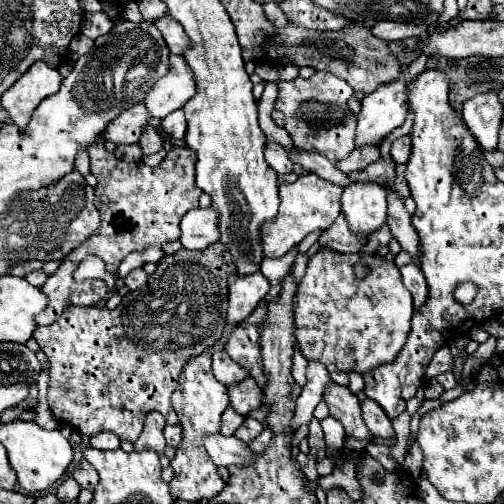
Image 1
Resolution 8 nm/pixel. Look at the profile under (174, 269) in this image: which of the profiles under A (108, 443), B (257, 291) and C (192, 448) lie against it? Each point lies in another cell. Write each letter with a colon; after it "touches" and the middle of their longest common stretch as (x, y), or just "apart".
A: touches (107, 431)
B: touches (227, 297)
C: touches (177, 383)

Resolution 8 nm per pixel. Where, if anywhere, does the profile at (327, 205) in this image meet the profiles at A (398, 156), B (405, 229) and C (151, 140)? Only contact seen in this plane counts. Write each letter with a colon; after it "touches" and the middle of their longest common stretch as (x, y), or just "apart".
A: apart
B: apart
C: apart

